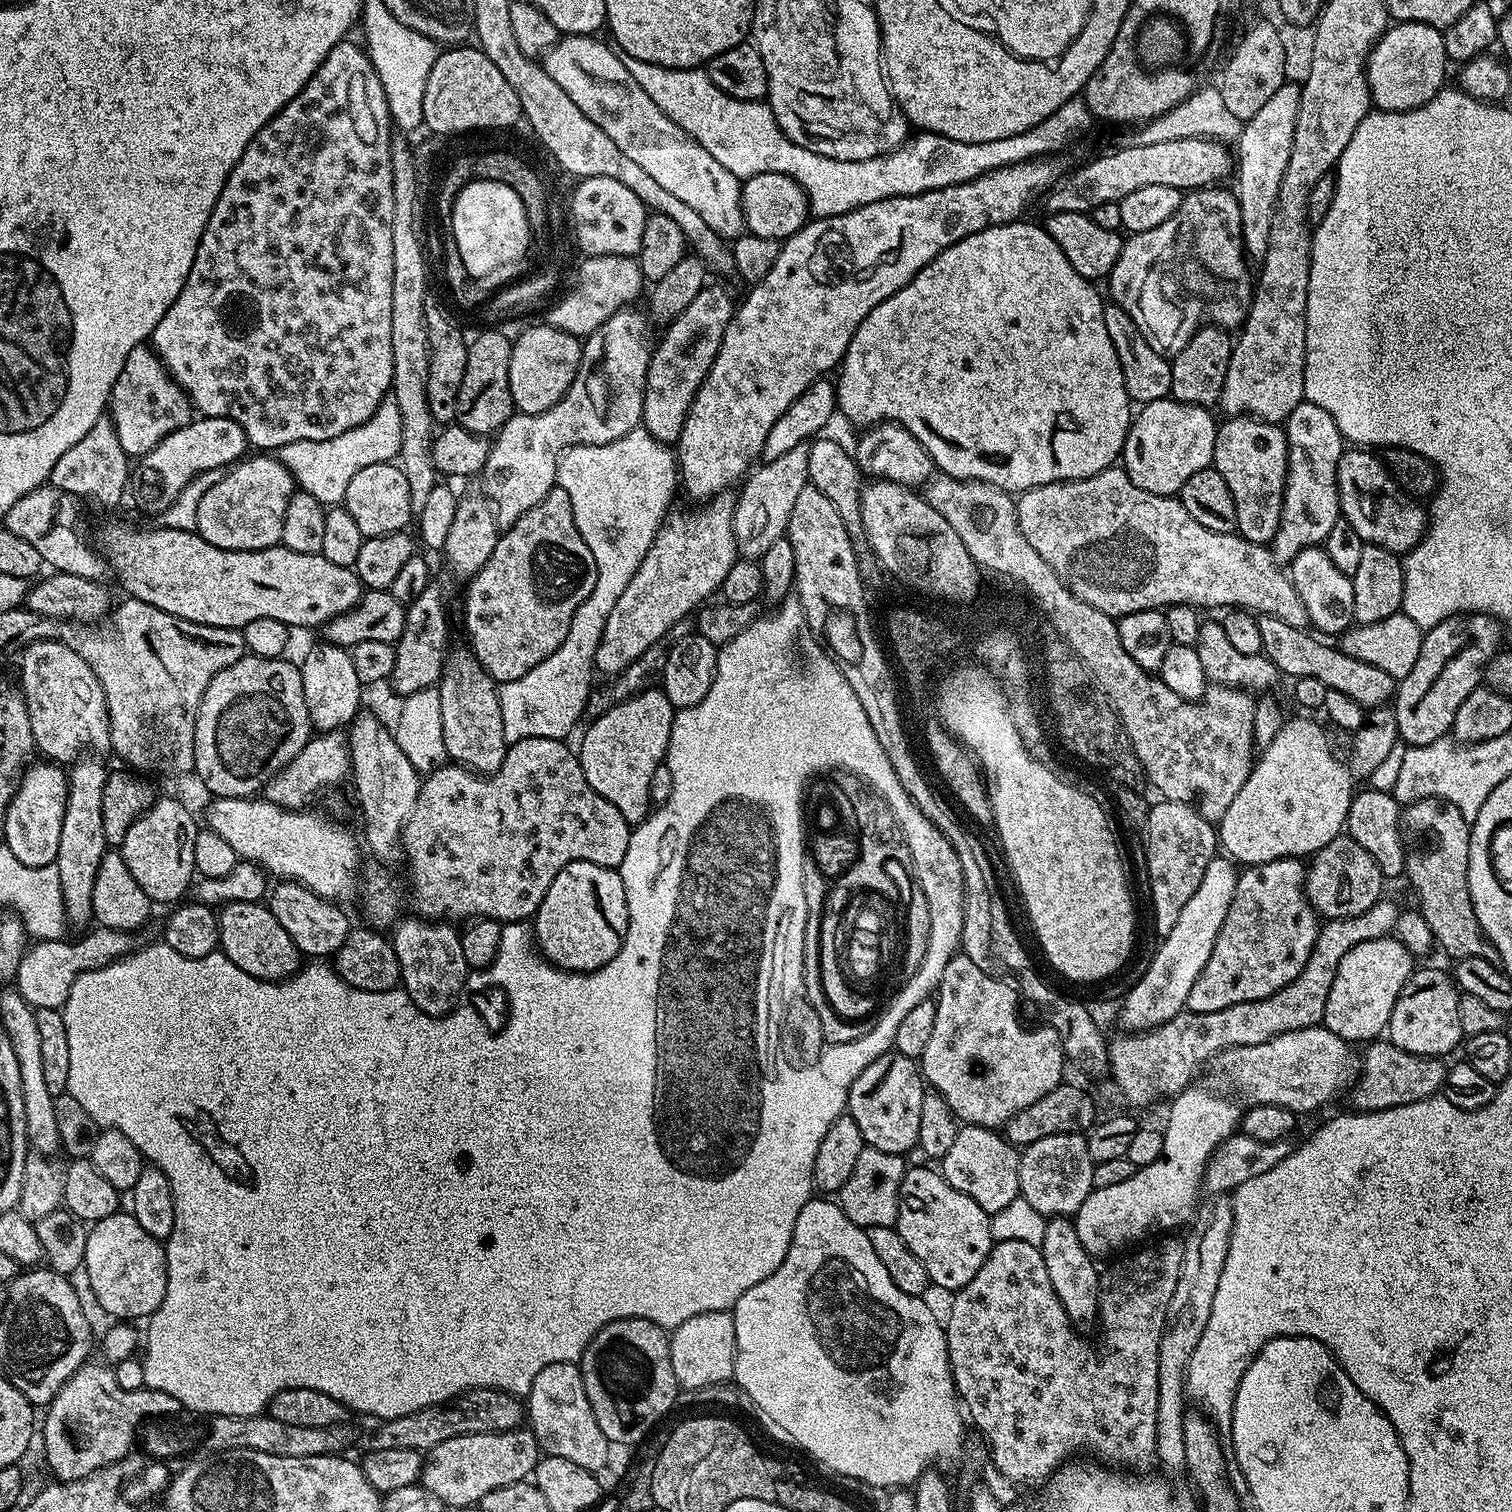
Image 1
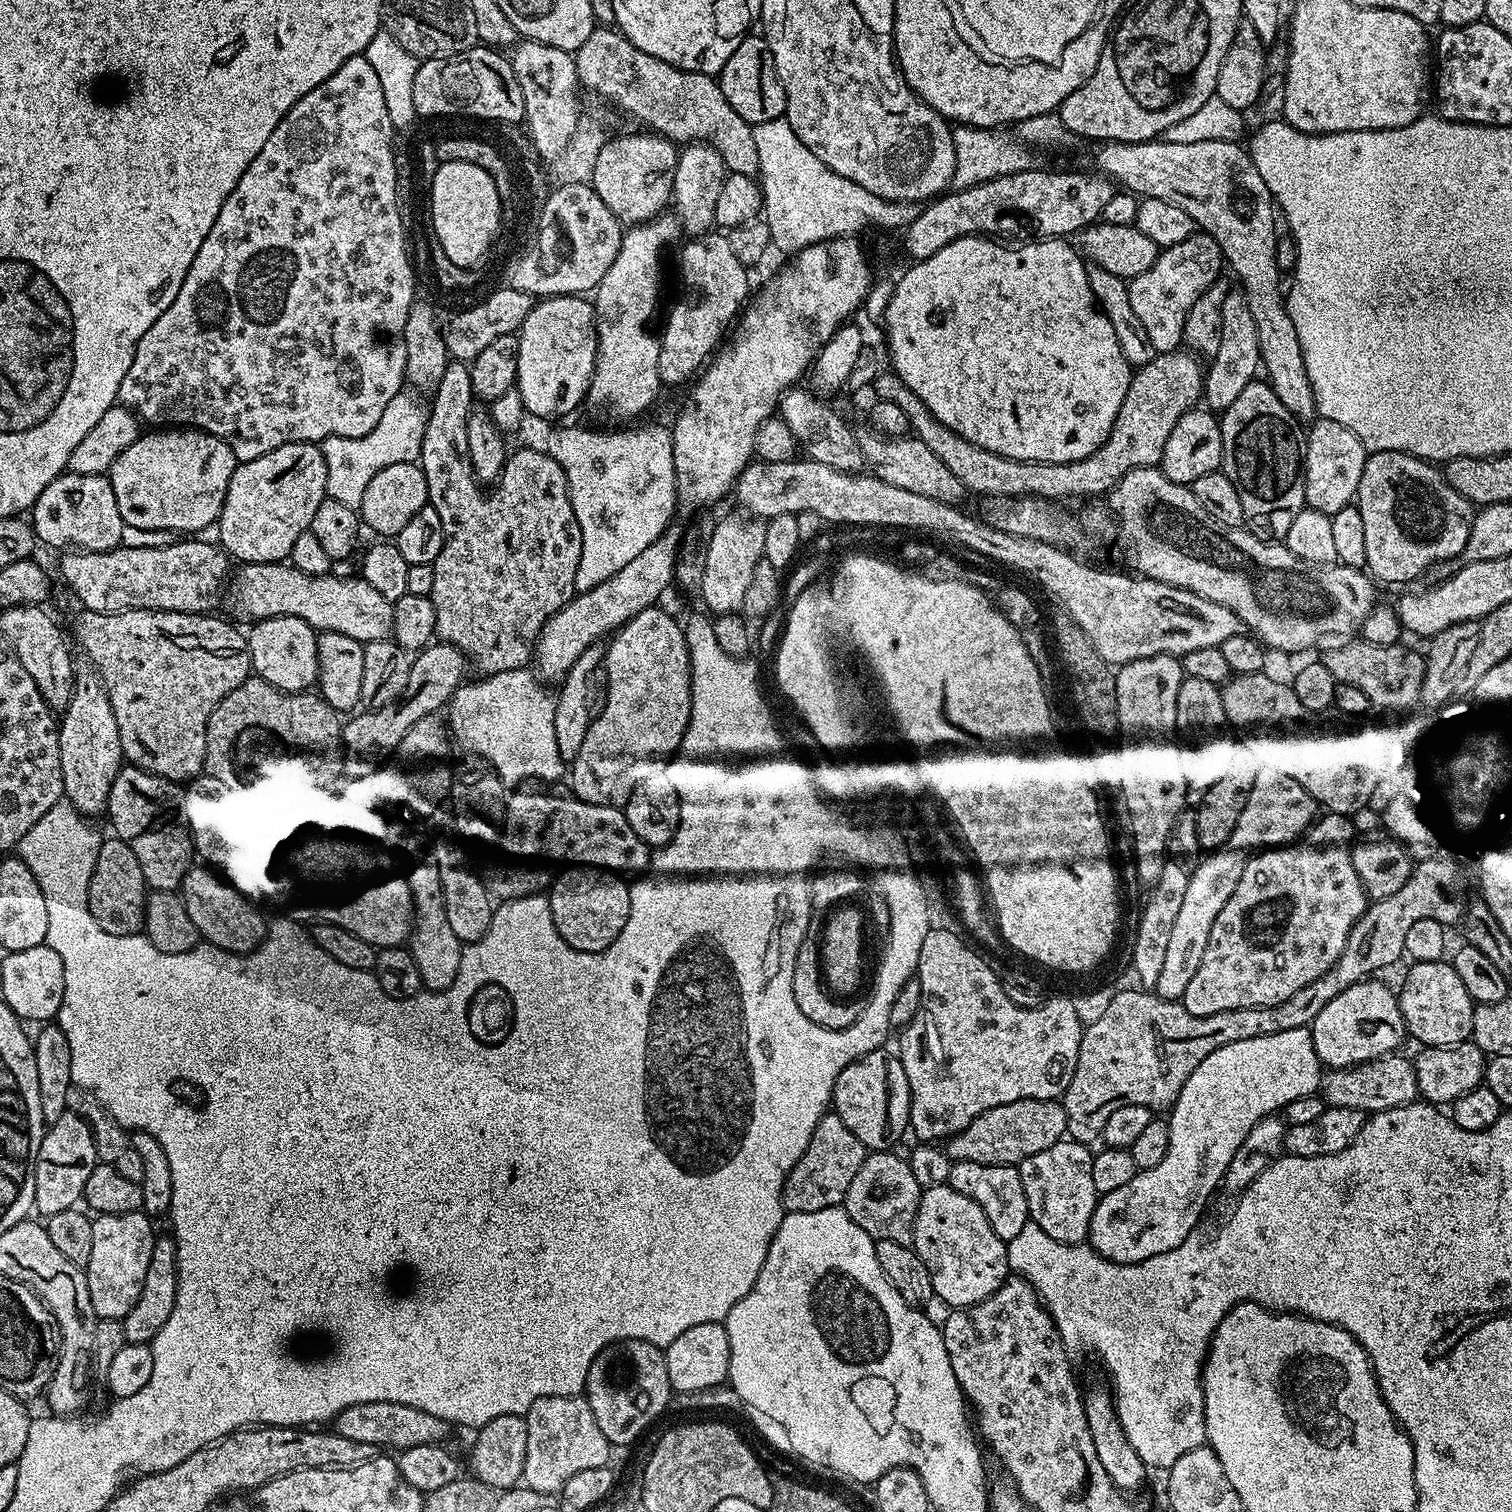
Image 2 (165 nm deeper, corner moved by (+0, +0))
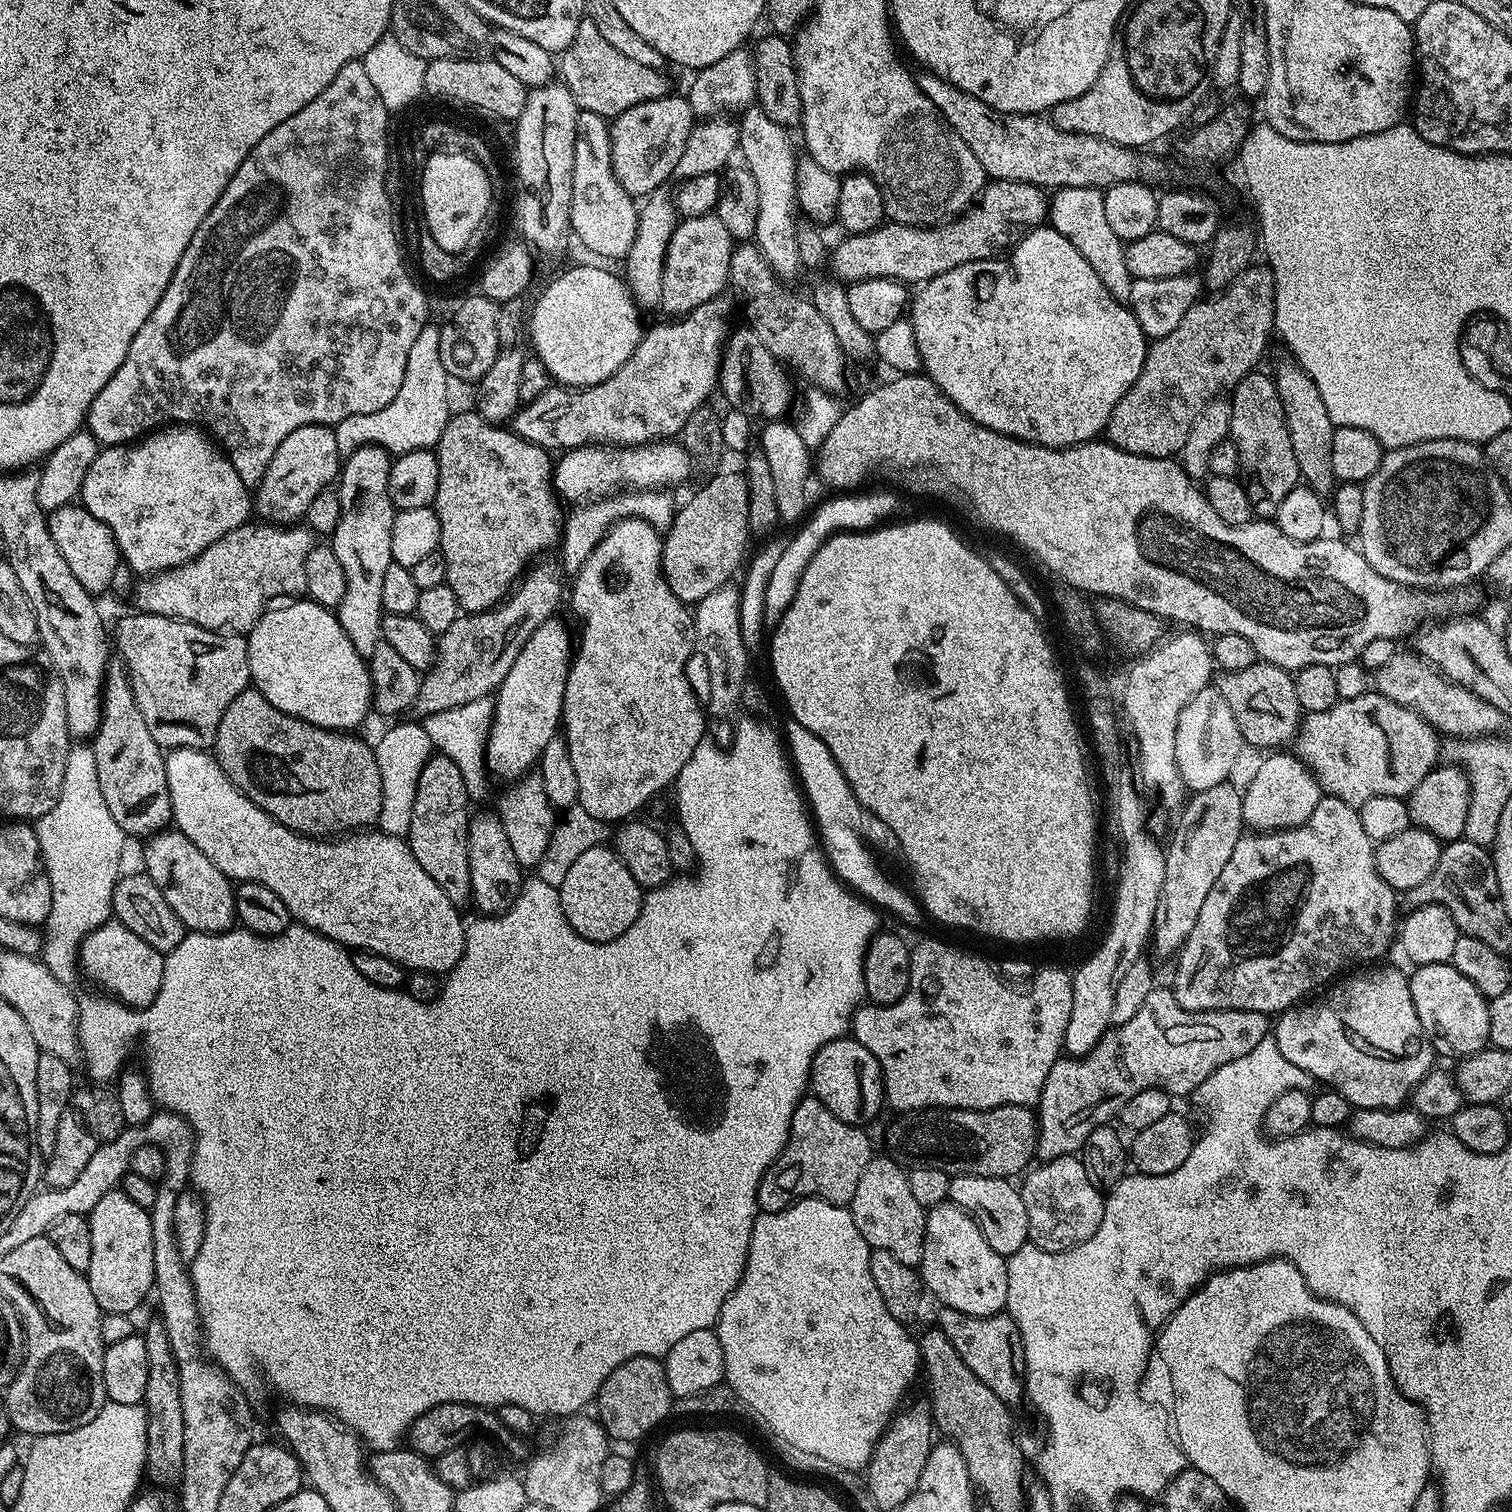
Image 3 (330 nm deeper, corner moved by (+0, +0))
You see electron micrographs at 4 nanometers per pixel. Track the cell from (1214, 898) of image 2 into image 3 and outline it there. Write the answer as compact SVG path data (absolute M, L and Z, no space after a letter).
M1280 750L1268 754L1256 768L1248 789L1243 789L1244 822L1252 830L1279 830L1297 828L1305 824L1314 814L1314 806L1318 806L1322 789L1310 769L1301 762L1299 756Z

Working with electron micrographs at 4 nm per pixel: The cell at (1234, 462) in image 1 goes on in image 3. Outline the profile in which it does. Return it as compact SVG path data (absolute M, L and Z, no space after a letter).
M1261 370L1246 373L1231 389L1232 417L1230 439L1236 444L1240 459L1239 475L1246 494L1257 517L1272 518L1282 506L1282 500L1300 483L1298 458L1294 458L1294 446L1290 446L1290 434L1278 398L1275 379Z

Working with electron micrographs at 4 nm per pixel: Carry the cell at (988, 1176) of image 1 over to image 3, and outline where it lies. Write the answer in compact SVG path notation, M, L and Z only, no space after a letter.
M978 1174L954 1176L950 1182L948 1200L972 1215L986 1242L999 1256L1013 1256L1023 1244L1029 1243L1026 1206L1022 1206L1020 1189L1011 1179Z

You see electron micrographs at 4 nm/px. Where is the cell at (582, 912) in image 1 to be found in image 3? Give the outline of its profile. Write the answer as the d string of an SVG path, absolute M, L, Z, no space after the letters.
M608 846L591 848L581 854L578 862L570 866L566 874L566 882L562 882L560 901L562 910L574 926L574 930L582 937L595 944L605 944L618 938L638 918L642 889L638 882L626 870L620 856Z

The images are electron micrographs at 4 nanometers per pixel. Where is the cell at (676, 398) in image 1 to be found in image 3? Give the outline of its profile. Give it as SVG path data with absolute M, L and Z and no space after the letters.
M715 211L708 212L698 218L683 217L677 223L666 250L664 269L662 270L662 298L659 307L661 309L665 308L669 312L667 314L669 317L683 318L698 306L717 299L721 295L719 292L723 288L727 289L730 284L728 275L730 274L730 258L732 257L733 247L734 241L730 230L726 230L722 218L718 218Z

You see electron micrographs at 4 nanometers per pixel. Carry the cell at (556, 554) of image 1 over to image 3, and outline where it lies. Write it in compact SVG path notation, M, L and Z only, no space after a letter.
M474 410L460 412L457 416L456 413L449 415L446 430L442 430L442 438L436 444L434 451L438 458L440 470L438 494L434 507L440 523L440 546L438 550L444 556L446 562L446 583L450 586L450 590L454 590L454 594L458 594L458 602L465 613L484 612L488 608L494 608L501 603L513 591L514 585L521 579L525 569L537 558L543 557L540 556L543 552L548 552L551 548L553 551L562 539L566 516L563 511L560 513L562 504L557 497L555 488L552 487L554 460L553 457L548 457L551 456L549 449L526 442L507 427L486 423Z

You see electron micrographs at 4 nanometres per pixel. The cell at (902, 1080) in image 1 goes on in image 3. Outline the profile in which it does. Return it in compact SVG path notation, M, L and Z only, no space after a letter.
M841 1038L826 1042L826 1046L814 1054L808 1078L811 1095L821 1100L830 1114L842 1118L842 1122L847 1124L871 1125L874 1117L881 1115L885 1107L884 1075L878 1066L878 1058L874 1058L874 1054L870 1054L870 1050L857 1040Z

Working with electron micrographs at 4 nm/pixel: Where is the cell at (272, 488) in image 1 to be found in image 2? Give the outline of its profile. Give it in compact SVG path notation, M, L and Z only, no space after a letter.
M319 443L283 444L262 458L237 463L224 491L218 521L219 547L241 565L287 561L294 541L311 529L314 514L327 496L326 458Z

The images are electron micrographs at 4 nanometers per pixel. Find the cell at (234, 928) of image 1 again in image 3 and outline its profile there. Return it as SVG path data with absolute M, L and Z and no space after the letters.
M165 830L147 837L145 844L143 871L162 890L162 898L170 902L170 910L178 914L188 932L227 932L237 923L233 881L186 834Z

